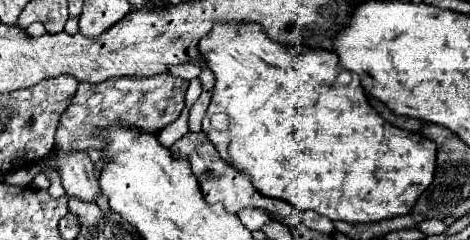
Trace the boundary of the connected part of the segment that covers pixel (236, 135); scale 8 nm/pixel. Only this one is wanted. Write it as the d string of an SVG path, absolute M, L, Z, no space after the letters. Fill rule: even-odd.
M228 24L215 25L199 47L215 75L203 131L219 155L247 175L259 193L289 201L301 211L311 209L331 221L373 223L411 213L417 197L433 181L437 153L433 141L385 123L369 105L359 77L353 75L349 83L349 71L341 71L339 57L333 51L279 45L259 25ZM215 115L225 115L227 129L217 129L211 123Z

